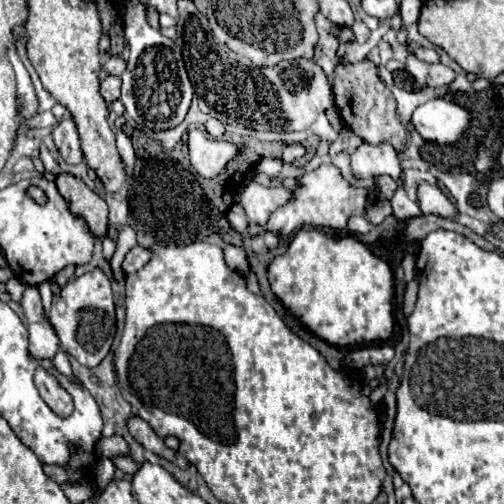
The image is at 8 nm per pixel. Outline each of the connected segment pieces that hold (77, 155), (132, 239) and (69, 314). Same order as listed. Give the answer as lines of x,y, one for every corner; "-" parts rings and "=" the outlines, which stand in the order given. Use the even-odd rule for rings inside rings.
65,116
55,128
53,128
53,140
59,148
59,154
67,164
79,164
81,162
81,146
79,146
79,134
75,120
71,116
=
127,224
123,227
121,234
118,235
116,250
110,262
111,269
117,280
121,279
121,264
125,254
136,245
136,232
=
95,266
91,272
85,272
79,278
69,280
59,296
53,296
53,306
49,314
49,324
57,332
61,350
79,360
81,366
95,368
111,350
115,338
115,304
113,290
105,272

